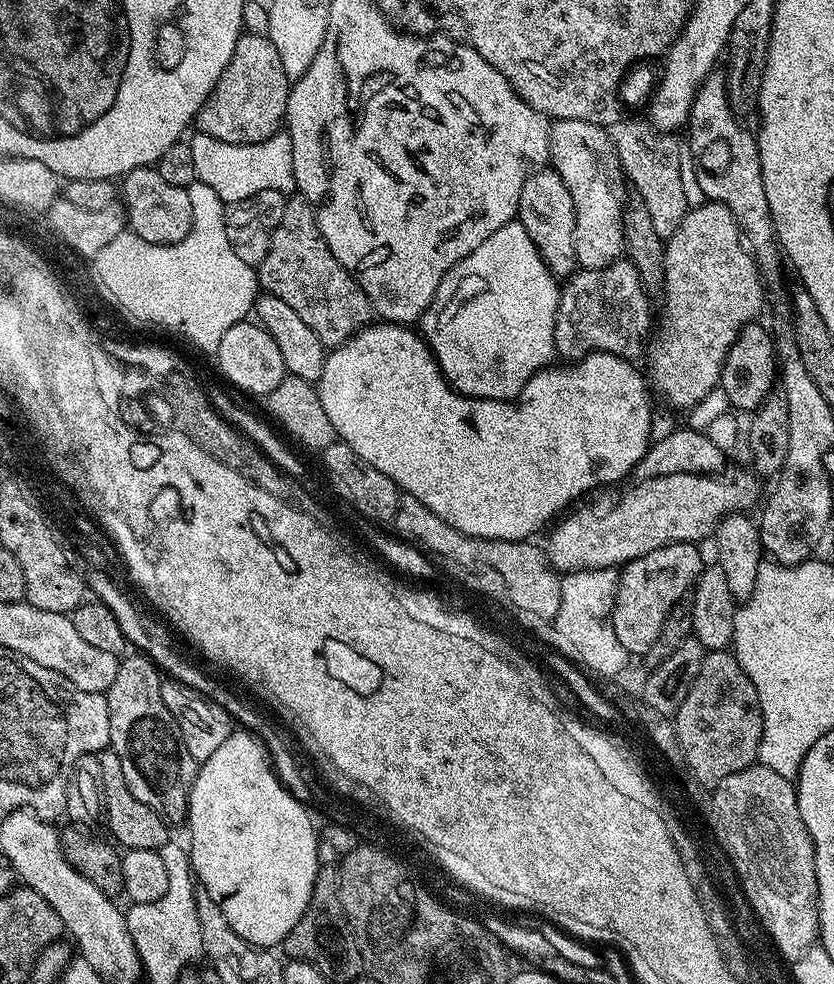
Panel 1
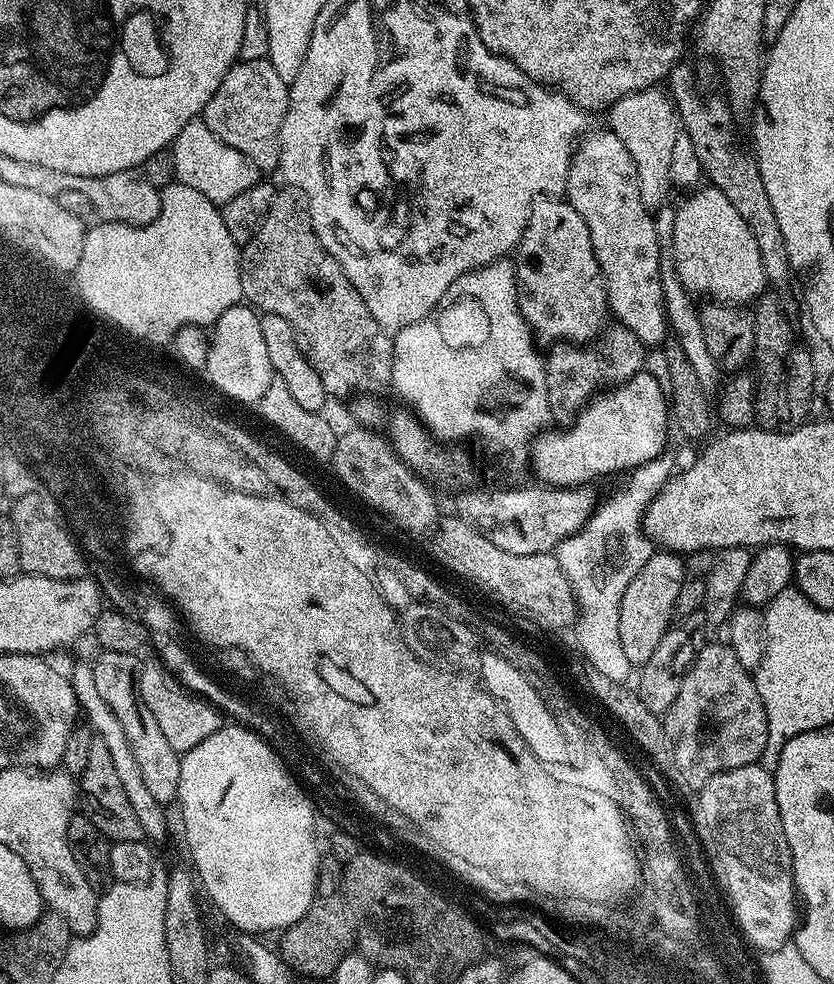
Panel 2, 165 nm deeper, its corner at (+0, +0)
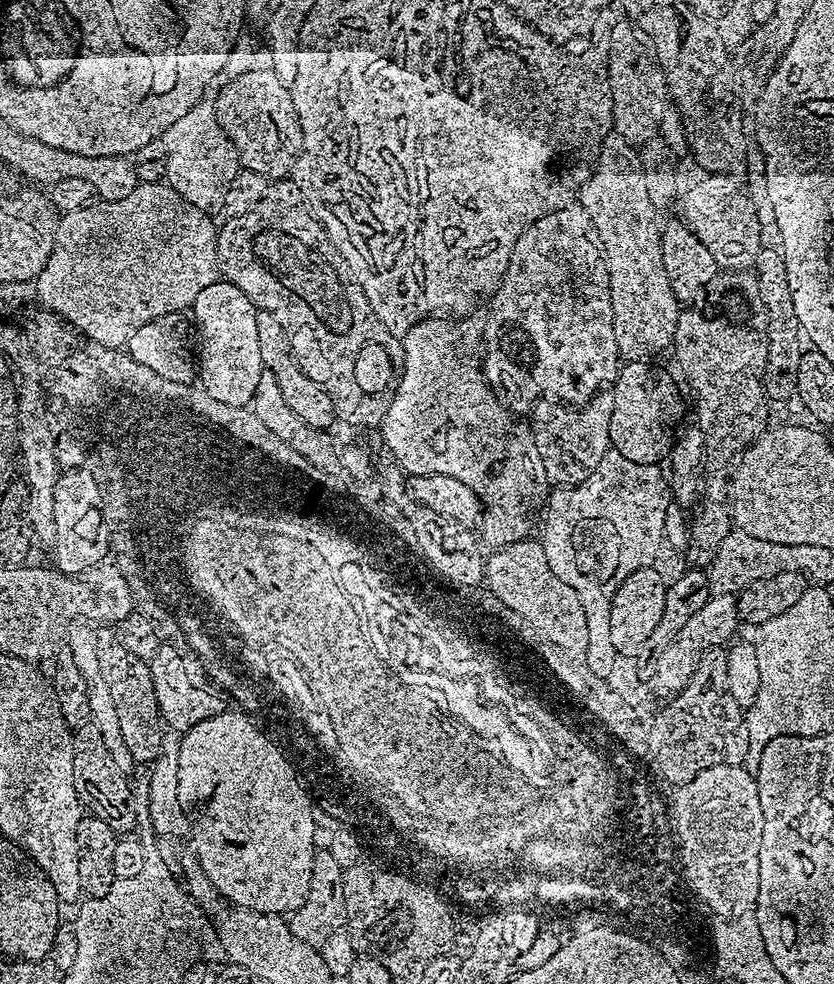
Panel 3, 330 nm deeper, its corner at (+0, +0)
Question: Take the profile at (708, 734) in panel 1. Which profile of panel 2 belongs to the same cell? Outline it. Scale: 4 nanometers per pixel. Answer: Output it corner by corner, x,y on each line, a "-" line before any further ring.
705,643
700,653
694,658
692,669
682,678
682,690
678,690
678,698
674,698
674,706
663,713
662,725
665,736
671,745
672,758
670,767
674,770
674,778
684,784
698,785
705,777
720,768
732,765
746,766
755,764
763,757
768,737
768,715
766,706
758,694
753,673
738,662
738,654
734,654
732,645

